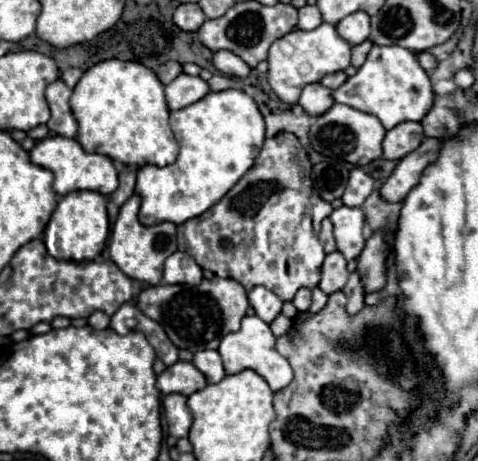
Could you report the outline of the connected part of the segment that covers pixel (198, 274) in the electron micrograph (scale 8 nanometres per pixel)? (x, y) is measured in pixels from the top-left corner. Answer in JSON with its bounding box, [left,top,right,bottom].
[163,252,202,286]

